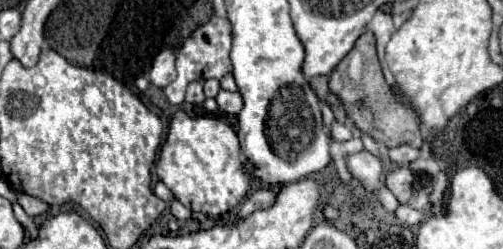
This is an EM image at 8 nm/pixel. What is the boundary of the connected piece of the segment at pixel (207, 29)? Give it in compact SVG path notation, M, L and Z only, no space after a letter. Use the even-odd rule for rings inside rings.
M209 18L205 24L197 26L189 38L183 40L179 52L177 52L177 78L165 88L165 94L171 104L181 104L185 100L185 88L193 80L207 80L207 78L223 78L227 72L231 72L231 22L227 18Z

